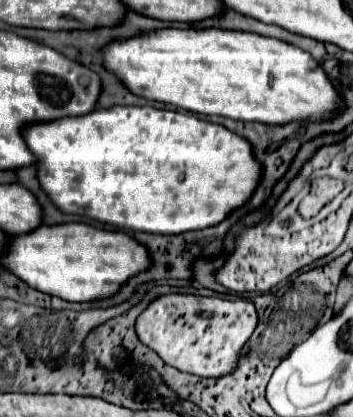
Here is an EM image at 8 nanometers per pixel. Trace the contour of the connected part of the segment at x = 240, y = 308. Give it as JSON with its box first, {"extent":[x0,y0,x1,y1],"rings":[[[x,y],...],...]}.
{"extent":[136,293,256,377],"rings":[[[168,293],[154,299],[144,313],[138,315],[136,333],[166,365],[200,377],[220,377],[234,369],[240,347],[248,341],[256,323],[256,309],[250,301]]]}

